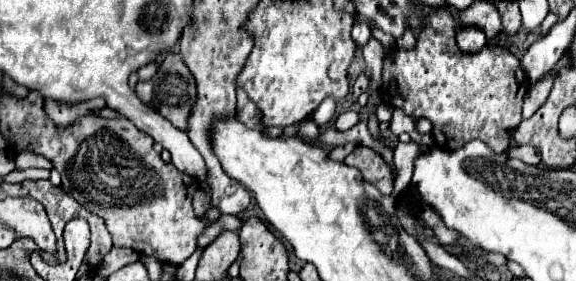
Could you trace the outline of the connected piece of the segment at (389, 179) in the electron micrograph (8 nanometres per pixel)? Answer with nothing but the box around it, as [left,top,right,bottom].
[345,145,393,197]

